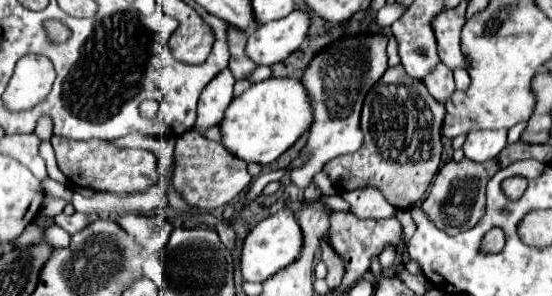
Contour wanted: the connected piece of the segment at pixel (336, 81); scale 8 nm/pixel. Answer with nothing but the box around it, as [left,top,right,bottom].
[291,33,387,189]

